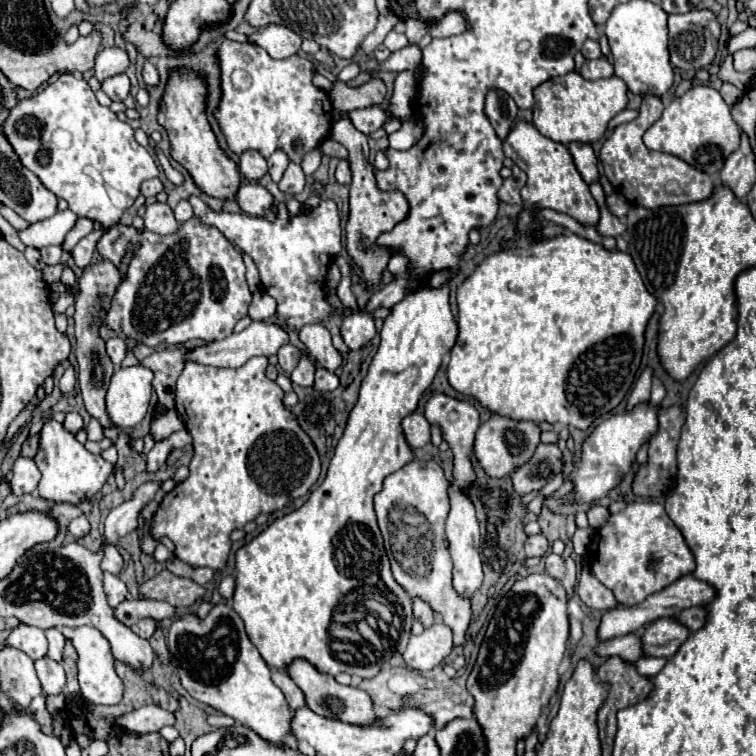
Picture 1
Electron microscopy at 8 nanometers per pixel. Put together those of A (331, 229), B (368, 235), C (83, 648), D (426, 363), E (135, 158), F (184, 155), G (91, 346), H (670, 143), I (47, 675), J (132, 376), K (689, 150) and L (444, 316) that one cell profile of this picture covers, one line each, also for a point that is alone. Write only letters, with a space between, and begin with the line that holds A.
A
B
C
D L
E
F
G
H K
I
J

